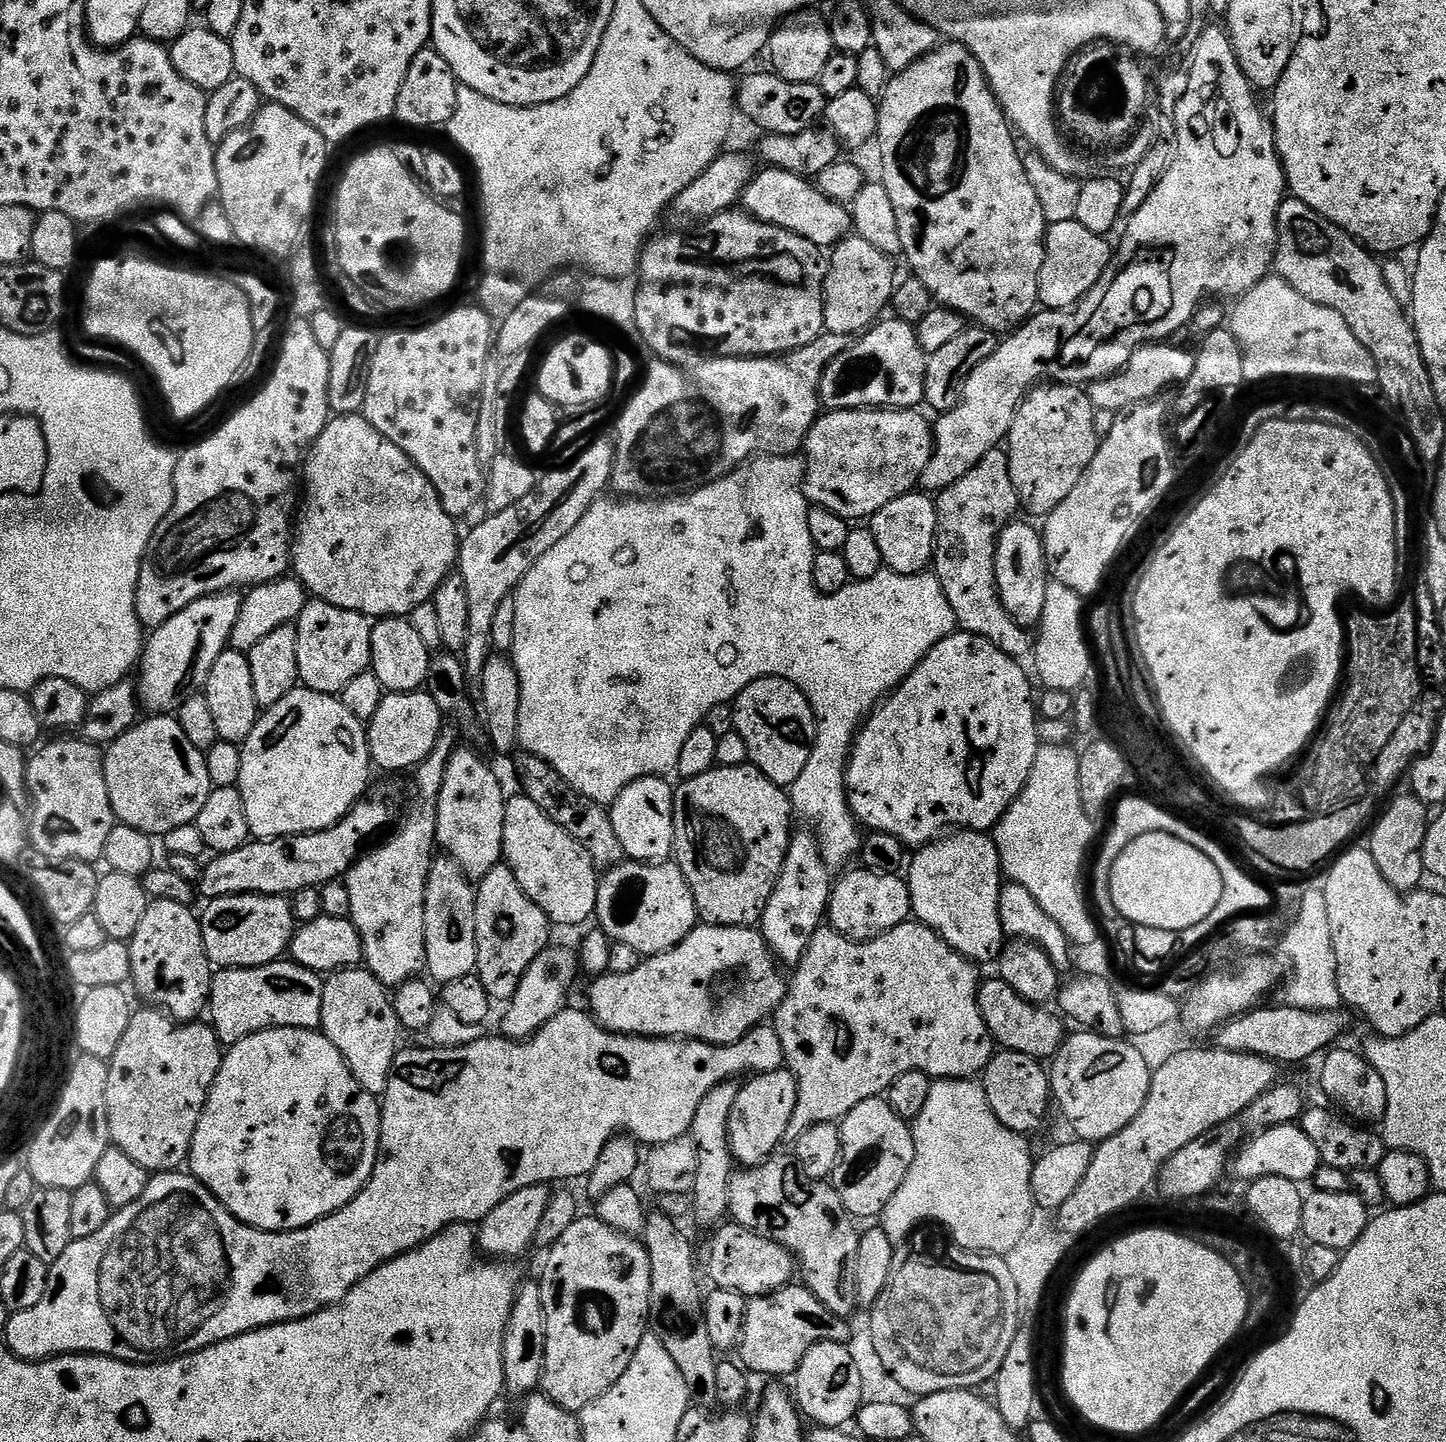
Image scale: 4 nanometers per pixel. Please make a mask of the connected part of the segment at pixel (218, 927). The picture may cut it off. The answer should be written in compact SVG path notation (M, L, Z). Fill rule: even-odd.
M219 896L217 900L207 901L208 909L200 916L202 942L208 955L209 964L217 969L257 968L273 964L289 951L292 936L298 927L292 913L292 901L286 896Z

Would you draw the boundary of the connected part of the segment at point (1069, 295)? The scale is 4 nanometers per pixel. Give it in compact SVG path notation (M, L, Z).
M1076 219L1058 222L1057 224L1048 224L1046 235L1044 237L1044 261L1040 271L1040 299L1039 303L1048 310L1067 310L1076 307L1081 298L1102 278L1106 266L1112 261L1113 249L1108 248L1109 241L1103 236L1094 234L1094 230L1086 230Z

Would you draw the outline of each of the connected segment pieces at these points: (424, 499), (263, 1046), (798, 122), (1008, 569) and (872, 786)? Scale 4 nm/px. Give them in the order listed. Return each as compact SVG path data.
M363 414L329 419L306 457L302 480L308 485L302 488L290 564L295 579L315 599L369 618L408 618L418 606L429 603L438 586L453 575L460 555L457 521L442 506L430 478L390 438L378 434Z
M267 1028L265 1032L255 1032L242 1038L227 1049L206 1106L202 1110L202 1118L194 1130L192 1149L188 1151L186 1164L191 1175L204 1183L214 1194L214 1198L218 1198L218 1202L222 1202L222 1206L226 1206L226 1210L234 1214L236 1220L267 1232L293 1232L299 1228L308 1228L314 1222L342 1210L368 1185L380 1149L381 1107L381 1101L377 1097L360 1088L354 1074L350 1074L350 1066L346 1066L338 1046L334 1046L334 1042L330 1042L323 1031L315 1028Z
M771 70L765 72L749 71L736 89L736 107L739 115L753 120L758 127L768 134L794 134L795 136L813 127L823 117L826 97L822 94L819 83L803 84L786 82Z
M1009 522L996 540L996 589L1006 614L1020 628L1032 630L1042 618L1046 588L1050 581L1044 561L1044 542L1039 531L1028 524Z
M963 630L953 632L925 654L919 666L861 724L860 731L856 734L856 741L852 744L852 754L848 758L848 773L844 782L848 789L850 810L865 829L890 834L898 838L908 850L923 848L925 844L931 844L948 829L983 833L995 829L996 824L1004 816L1004 812L1016 801L1016 795L1026 786L1030 778L1030 770L1034 770L1034 758L1041 745L1036 733L1038 704L1034 699L1034 692L1032 696L1032 684L1028 681L1028 676L1020 664L1023 663L1017 657L1002 654L1002 650L986 642L986 638Z

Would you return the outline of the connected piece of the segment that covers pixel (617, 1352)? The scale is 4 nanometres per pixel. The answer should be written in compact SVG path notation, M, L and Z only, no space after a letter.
M581 1215L547 1249L544 1273L538 1277L542 1290L542 1310L546 1314L546 1358L542 1391L558 1406L579 1414L594 1398L606 1394L630 1366L634 1350L648 1328L650 1310L650 1258L635 1236L614 1230L595 1215Z

